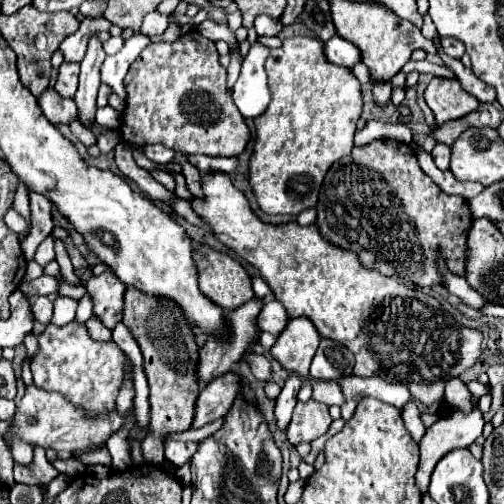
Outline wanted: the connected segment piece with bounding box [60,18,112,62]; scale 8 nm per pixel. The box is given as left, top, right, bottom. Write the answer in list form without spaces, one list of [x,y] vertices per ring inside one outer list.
[[[84,18],[78,32],[68,36],[62,44],[60,44],[60,52],[64,56],[64,62],[82,62],[84,54],[86,54],[86,44],[88,44],[88,34],[92,34],[92,30],[96,32],[104,32],[110,30],[112,22],[108,22],[106,18]]]

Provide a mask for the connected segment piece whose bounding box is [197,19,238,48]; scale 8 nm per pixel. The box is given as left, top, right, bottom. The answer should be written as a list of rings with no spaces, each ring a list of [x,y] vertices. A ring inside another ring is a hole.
[[[209,19],[200,23],[197,29],[200,34],[213,42],[224,40],[230,48],[234,48],[238,43],[235,34],[229,30],[228,26],[220,26]]]

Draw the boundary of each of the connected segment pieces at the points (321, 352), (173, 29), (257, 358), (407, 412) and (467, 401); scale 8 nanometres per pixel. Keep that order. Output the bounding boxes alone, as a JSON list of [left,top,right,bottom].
[[310,338,352,380],[150,24,180,42],[246,354,272,382],[402,400,426,444],[446,378,474,414]]

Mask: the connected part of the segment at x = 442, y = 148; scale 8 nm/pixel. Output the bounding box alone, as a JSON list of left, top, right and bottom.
[432,142,450,170]

